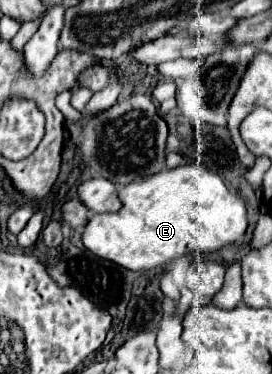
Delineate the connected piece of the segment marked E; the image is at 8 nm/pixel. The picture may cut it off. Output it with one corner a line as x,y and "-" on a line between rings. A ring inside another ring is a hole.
183,164
175,170
163,170
143,182
127,184
119,190
123,208
117,214
91,214
83,232
83,244
99,258
111,260
127,270
143,272
165,266
191,252
217,252
239,242
247,230
247,210
241,196
229,192
217,172
201,164

